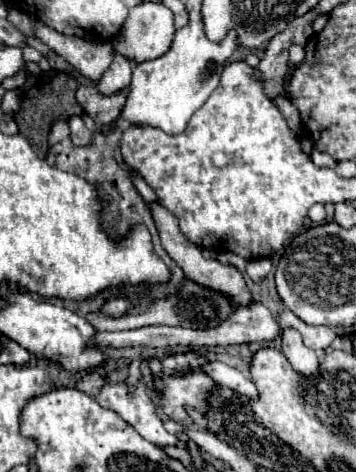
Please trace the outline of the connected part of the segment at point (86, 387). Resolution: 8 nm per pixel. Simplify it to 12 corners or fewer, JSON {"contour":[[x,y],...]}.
{"contour":[[91,371],[75,387],[97,395],[105,377]]}

